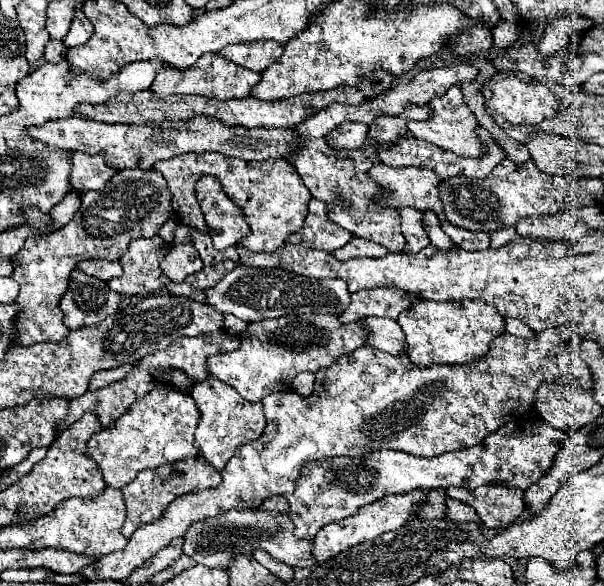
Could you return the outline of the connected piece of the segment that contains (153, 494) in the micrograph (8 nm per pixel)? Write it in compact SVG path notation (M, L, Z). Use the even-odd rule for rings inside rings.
M201 456L185 458L185 460L179 460L177 464L165 464L161 468L153 468L153 470L143 470L141 476L137 476L131 484L127 484L123 488L123 498L127 504L127 520L121 528L123 536L129 538L141 524L157 520L161 516L161 512L181 494L219 486L219 484L221 484L221 472L217 472L215 468L209 468L205 464L205 460L201 460Z

